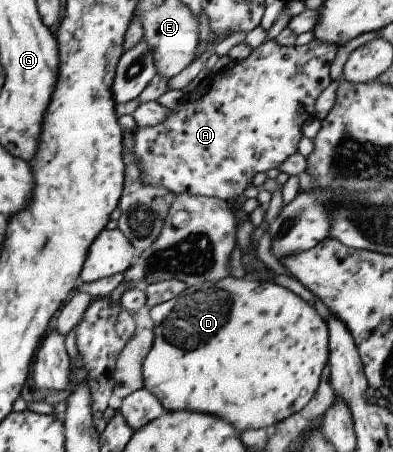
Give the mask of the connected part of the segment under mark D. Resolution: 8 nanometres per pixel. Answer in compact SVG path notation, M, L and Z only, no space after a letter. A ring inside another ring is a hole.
M228 276L215 282L205 281L205 283L188 286L183 289L182 294L177 295L172 301L151 308L149 317L153 323L151 330L153 344L141 363L143 388L147 389L161 403L164 411L186 410L215 415L215 417L221 417L227 423L231 423L231 427L239 435L245 430L249 431L249 429L266 428L271 430L279 421L283 421L303 409L307 402L314 397L321 371L328 359L328 331L325 322L317 315L315 309L303 301L301 297L269 281L258 279L253 281Z

